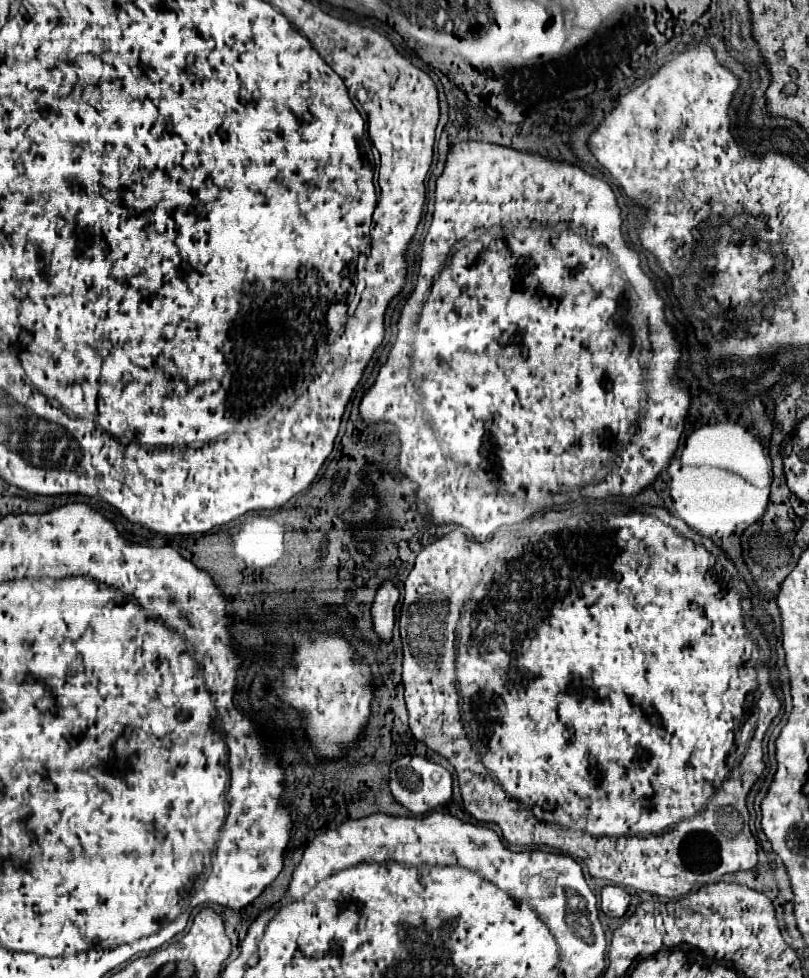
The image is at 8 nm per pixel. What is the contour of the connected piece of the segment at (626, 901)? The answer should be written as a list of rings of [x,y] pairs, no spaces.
[[[608,885],[602,889],[602,911],[612,917],[612,919],[620,919],[626,915],[630,905],[630,895],[618,887],[618,885]]]

